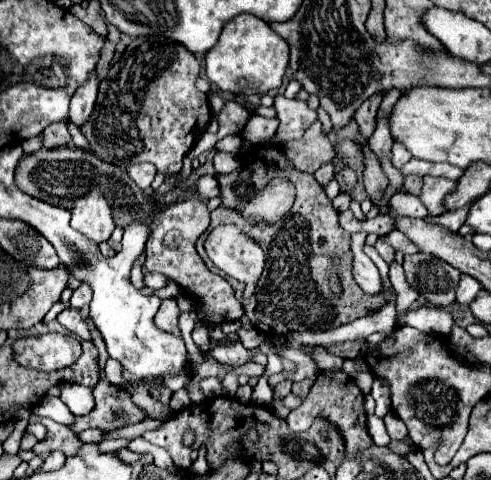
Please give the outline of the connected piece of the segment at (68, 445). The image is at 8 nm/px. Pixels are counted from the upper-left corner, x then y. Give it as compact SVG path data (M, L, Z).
M31 414L30 423L42 423L47 428L46 438L32 448L36 455L50 454L58 450L64 452L65 456L68 457L78 452L80 440L68 426L35 414Z

